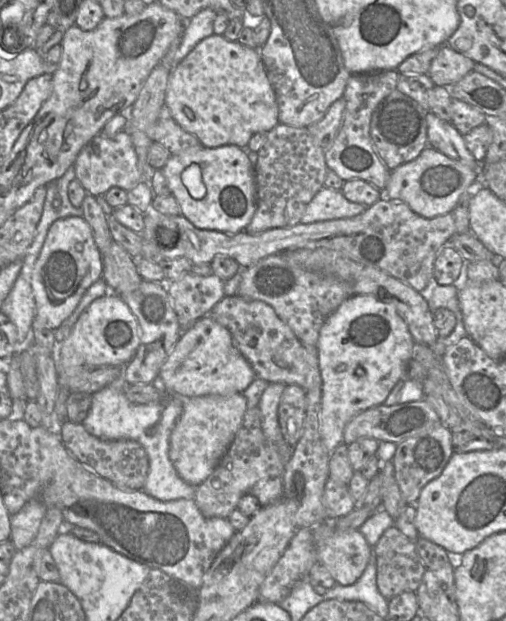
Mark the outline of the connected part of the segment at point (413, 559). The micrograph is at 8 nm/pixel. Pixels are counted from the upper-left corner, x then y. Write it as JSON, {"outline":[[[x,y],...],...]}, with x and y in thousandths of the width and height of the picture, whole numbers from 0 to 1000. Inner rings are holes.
{"outline":[[[781,845],[767,850],[737,881],[743,897],[743,939],[753,958],[769,965],[798,952],[820,953],[836,931],[842,915],[834,908],[820,871],[794,860]]]}

